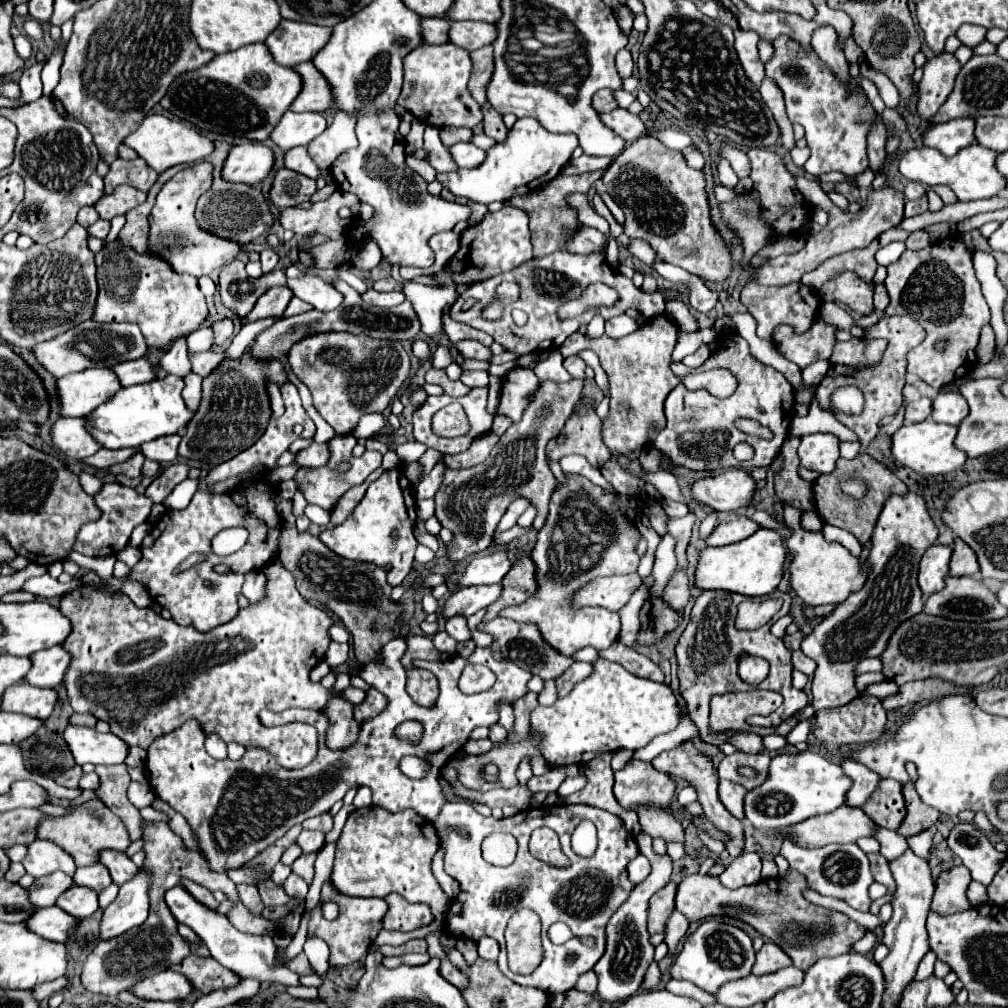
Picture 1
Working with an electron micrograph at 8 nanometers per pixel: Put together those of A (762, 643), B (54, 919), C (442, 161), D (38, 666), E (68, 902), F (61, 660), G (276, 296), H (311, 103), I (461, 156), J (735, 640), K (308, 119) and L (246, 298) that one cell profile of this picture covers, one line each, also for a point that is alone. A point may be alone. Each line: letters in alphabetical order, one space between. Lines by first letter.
A J
B
C
D F
E
G
H
I
K
L

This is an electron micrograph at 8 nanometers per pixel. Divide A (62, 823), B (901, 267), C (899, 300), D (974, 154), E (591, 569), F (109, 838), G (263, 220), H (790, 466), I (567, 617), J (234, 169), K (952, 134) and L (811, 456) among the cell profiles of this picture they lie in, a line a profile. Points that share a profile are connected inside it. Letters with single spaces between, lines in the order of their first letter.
A F
B C
D
E I
G
H
J
K
L

